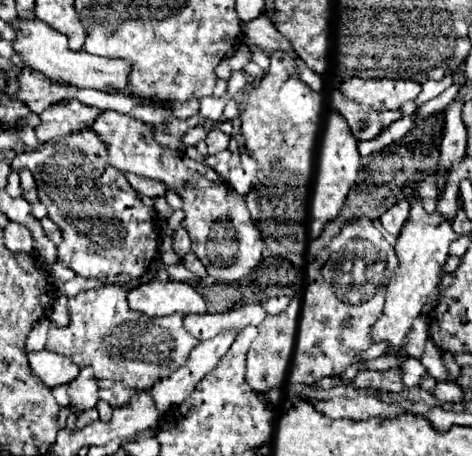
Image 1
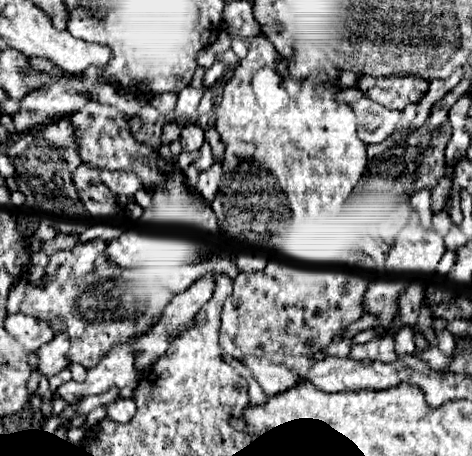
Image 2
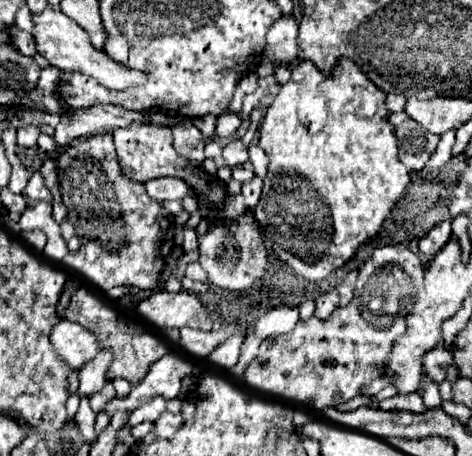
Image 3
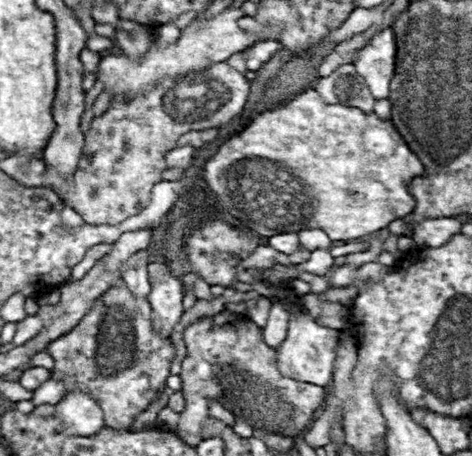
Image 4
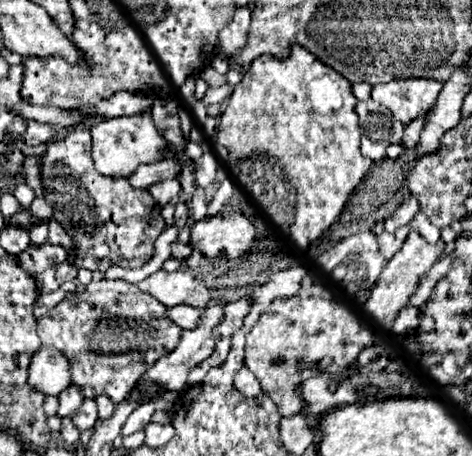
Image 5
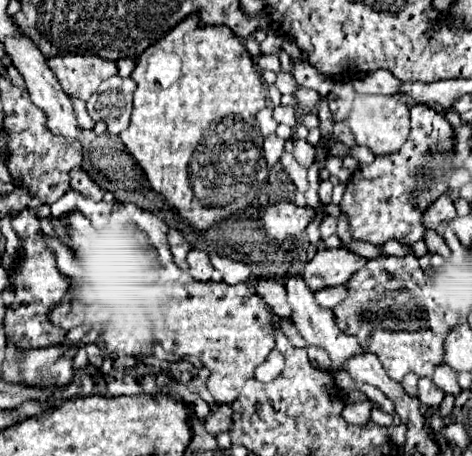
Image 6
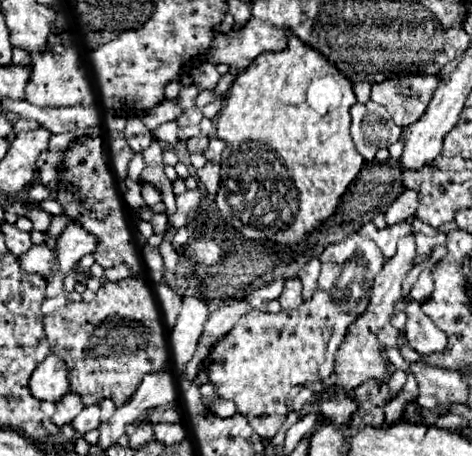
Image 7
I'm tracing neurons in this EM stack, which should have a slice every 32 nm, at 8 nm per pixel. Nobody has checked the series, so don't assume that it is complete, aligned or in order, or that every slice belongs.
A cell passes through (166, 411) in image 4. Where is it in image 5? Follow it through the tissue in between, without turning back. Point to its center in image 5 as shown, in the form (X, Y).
(47, 279)

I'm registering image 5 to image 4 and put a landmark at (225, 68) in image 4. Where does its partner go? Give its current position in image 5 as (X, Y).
(381, 257)

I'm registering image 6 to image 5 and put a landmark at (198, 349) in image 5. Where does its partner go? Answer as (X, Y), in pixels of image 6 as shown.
(315, 330)

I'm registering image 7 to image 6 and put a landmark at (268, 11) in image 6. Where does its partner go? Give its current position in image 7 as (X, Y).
(211, 42)

